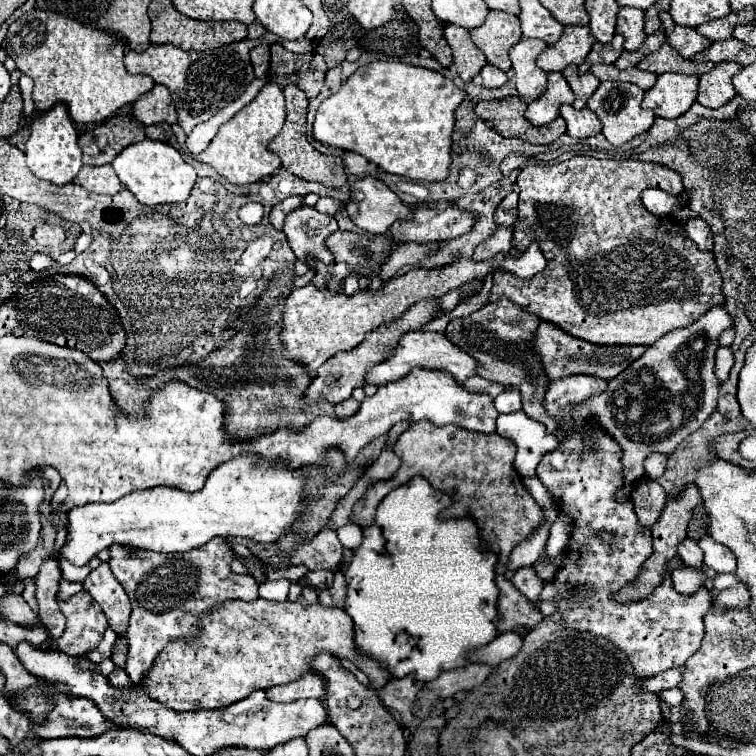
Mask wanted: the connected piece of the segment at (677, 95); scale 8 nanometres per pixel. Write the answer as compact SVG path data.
M659 74L657 84L645 92L643 108L651 108L657 116L673 120L685 114L697 100L697 76Z

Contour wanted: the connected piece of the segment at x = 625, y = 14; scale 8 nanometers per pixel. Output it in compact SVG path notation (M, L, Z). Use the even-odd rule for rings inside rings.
M619 8L617 14L617 32L623 34L625 50L637 50L645 40L645 12L639 8Z

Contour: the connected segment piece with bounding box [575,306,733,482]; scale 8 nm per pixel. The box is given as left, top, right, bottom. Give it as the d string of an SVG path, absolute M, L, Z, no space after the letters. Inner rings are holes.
M713 306L695 324L669 332L663 336L663 340L657 340L641 358L637 358L633 364L629 364L627 370L615 376L601 396L595 396L575 408L575 416L581 420L595 418L599 424L603 424L605 430L611 430L615 440L619 440L623 448L623 468L627 482L635 482L643 476L643 460L649 452L671 454L681 440L701 428L701 424L717 410L721 382L715 376L715 350L719 348L721 332L731 326L733 316L723 306ZM621 408L627 408L627 416L621 416Z

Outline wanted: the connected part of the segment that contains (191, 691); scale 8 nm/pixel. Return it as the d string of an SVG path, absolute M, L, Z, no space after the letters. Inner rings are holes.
M257 598L255 602L243 602L243 600L229 600L227 604L215 606L207 616L203 616L203 636L199 638L199 644L167 644L167 648L161 652L159 660L155 660L155 668L147 674L147 680L143 680L143 686L147 686L147 694L153 700L163 702L167 708L177 712L199 710L199 708L223 708L237 700L247 698L251 692L259 688L271 688L277 684L289 684L291 680L297 680L299 676L305 676L311 672L311 664L317 654L327 652L339 660L353 660L353 664L369 676L375 690L383 688L385 682L391 678L389 672L373 658L363 656L353 640L355 624L351 616L343 608L337 606L323 606L323 604L299 604L299 602L271 602Z

